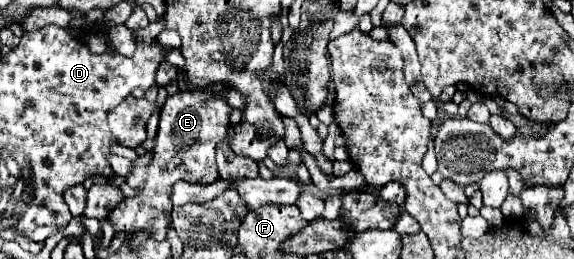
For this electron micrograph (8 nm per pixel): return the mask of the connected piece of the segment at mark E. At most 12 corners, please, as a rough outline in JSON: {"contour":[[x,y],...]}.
{"contour":[[223,84],[179,90],[159,118],[149,180],[107,218],[161,242],[177,180],[211,184],[231,108]]}

